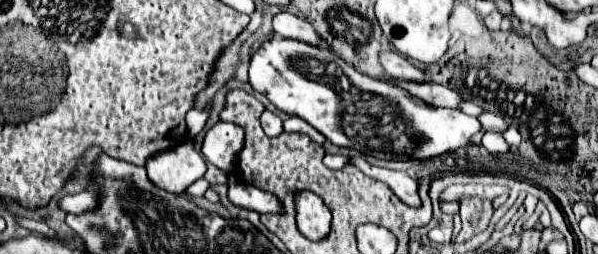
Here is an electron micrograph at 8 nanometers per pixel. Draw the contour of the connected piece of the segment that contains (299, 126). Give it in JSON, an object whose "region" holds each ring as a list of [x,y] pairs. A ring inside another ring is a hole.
{"region":[[[290,116],[288,120],[284,120],[284,130],[286,132],[302,132],[302,134],[310,136],[316,144],[324,144],[324,140],[326,140],[316,128],[308,126],[308,122],[304,122],[302,118],[296,118],[296,116]]]}

